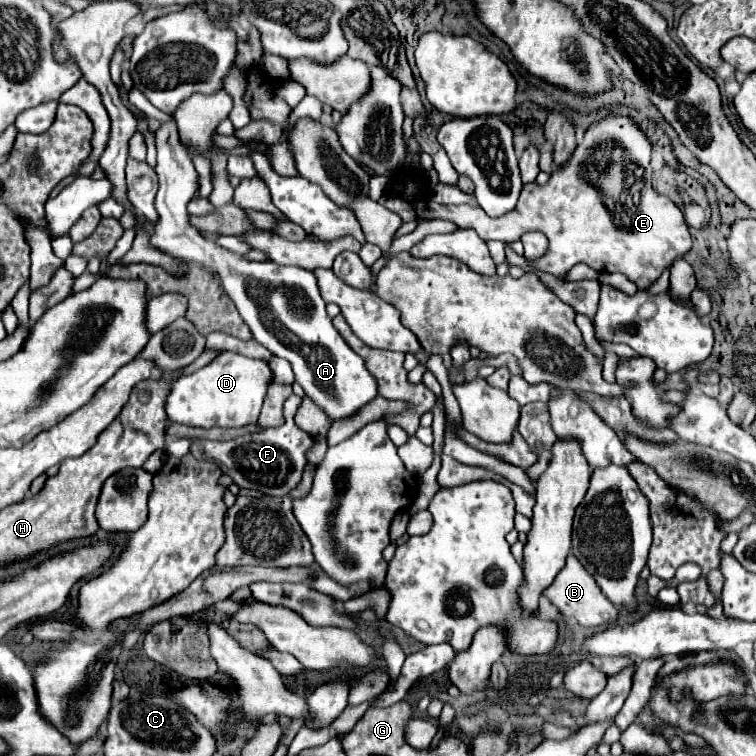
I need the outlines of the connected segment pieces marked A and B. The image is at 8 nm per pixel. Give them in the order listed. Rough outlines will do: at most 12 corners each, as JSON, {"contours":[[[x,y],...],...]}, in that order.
{"contours":[[[175,120],[155,132],[151,246],[217,274],[253,338],[329,418],[377,396],[315,274],[253,262],[185,212],[199,184]],[[573,554],[547,588],[581,626],[617,624],[619,610]]]}

